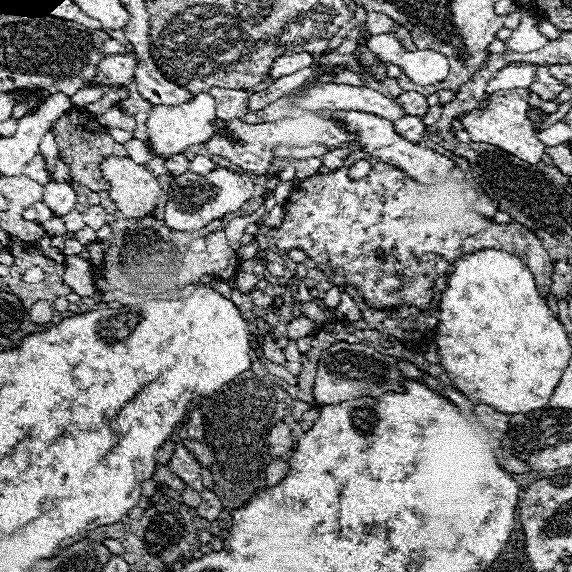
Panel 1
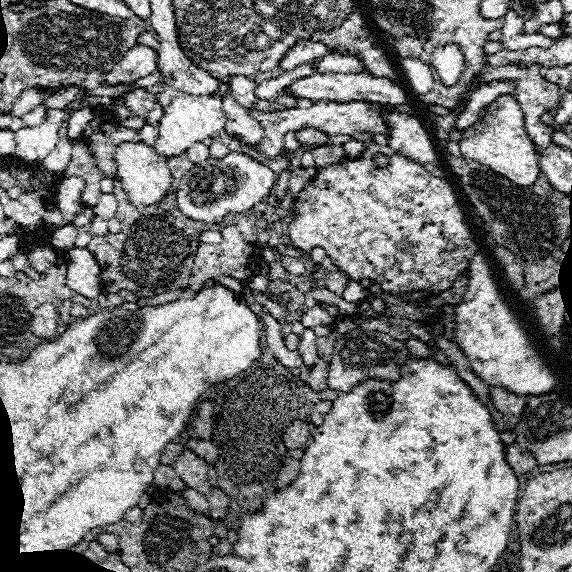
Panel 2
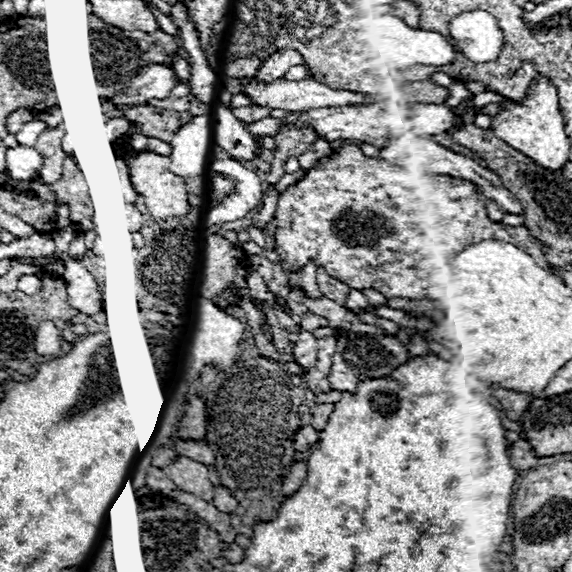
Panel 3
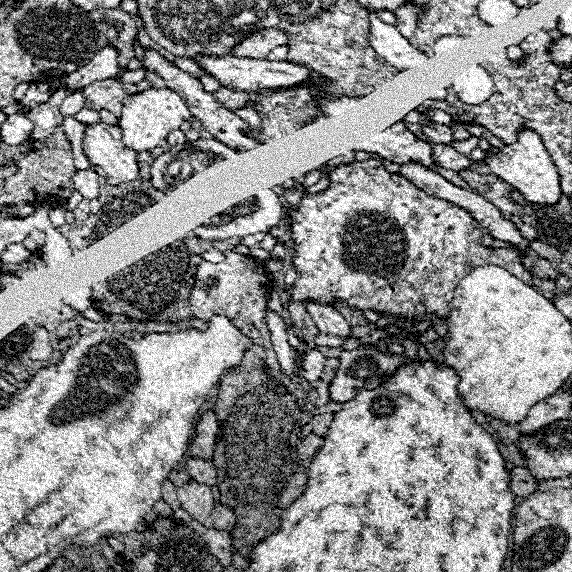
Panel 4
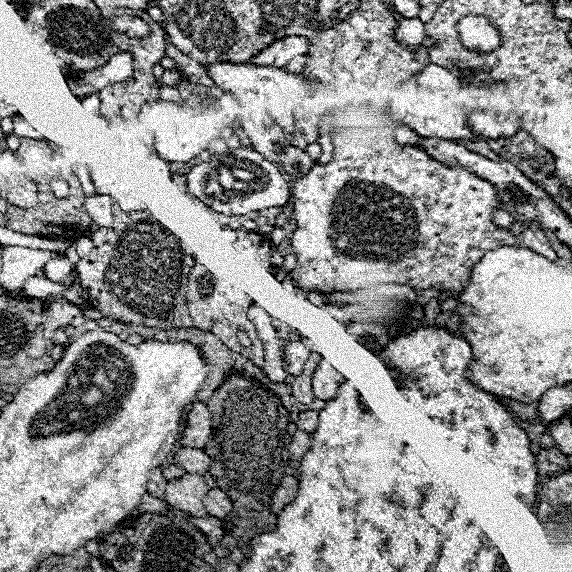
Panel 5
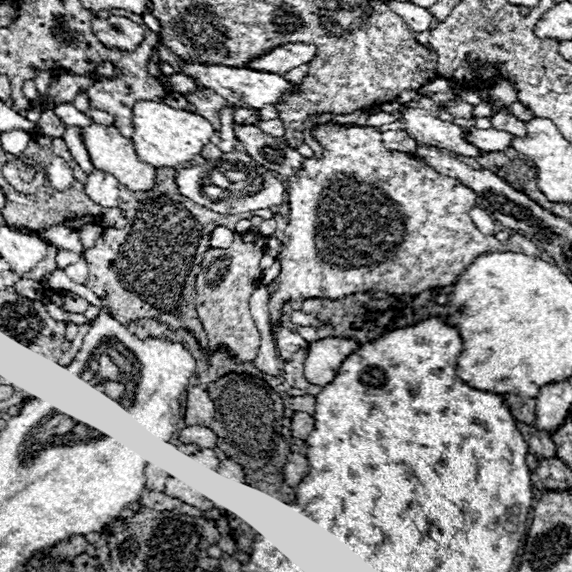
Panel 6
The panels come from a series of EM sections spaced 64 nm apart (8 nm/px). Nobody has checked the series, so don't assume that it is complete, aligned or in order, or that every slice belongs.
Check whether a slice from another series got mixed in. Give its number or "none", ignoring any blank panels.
none

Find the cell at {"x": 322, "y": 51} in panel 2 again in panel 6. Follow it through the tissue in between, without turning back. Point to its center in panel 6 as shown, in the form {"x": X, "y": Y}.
{"x": 283, "y": 58}

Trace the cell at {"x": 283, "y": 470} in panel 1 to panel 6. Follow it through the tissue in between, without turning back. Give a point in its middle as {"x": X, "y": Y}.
{"x": 298, "y": 466}

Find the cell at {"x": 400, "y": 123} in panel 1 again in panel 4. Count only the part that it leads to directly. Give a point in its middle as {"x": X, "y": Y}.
{"x": 446, "y": 157}

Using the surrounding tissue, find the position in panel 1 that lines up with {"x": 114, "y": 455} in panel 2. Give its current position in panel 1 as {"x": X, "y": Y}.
{"x": 115, "y": 451}

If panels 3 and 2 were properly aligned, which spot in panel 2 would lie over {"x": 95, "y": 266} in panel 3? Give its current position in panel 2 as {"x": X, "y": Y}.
{"x": 95, "y": 247}

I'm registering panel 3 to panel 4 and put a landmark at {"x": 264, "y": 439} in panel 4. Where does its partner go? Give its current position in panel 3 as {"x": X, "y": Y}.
{"x": 261, "y": 423}

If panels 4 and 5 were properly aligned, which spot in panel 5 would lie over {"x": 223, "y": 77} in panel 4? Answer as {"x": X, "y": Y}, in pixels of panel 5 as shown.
{"x": 246, "y": 90}

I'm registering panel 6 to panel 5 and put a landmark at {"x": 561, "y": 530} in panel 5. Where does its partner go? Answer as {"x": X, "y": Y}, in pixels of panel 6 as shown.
{"x": 552, "y": 546}

